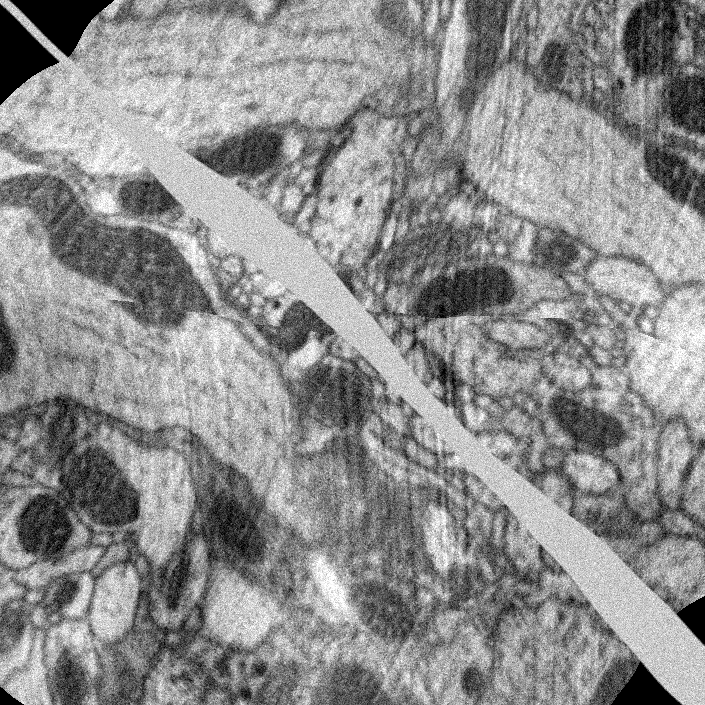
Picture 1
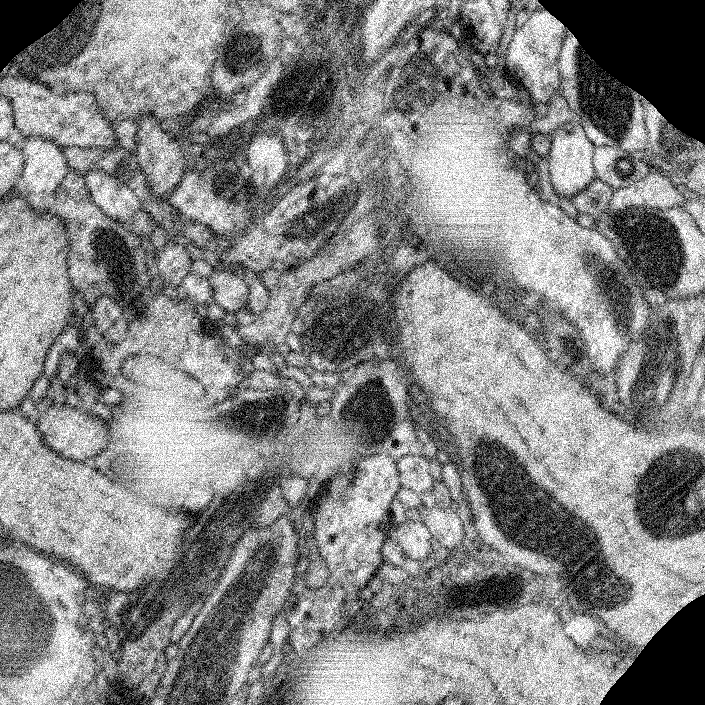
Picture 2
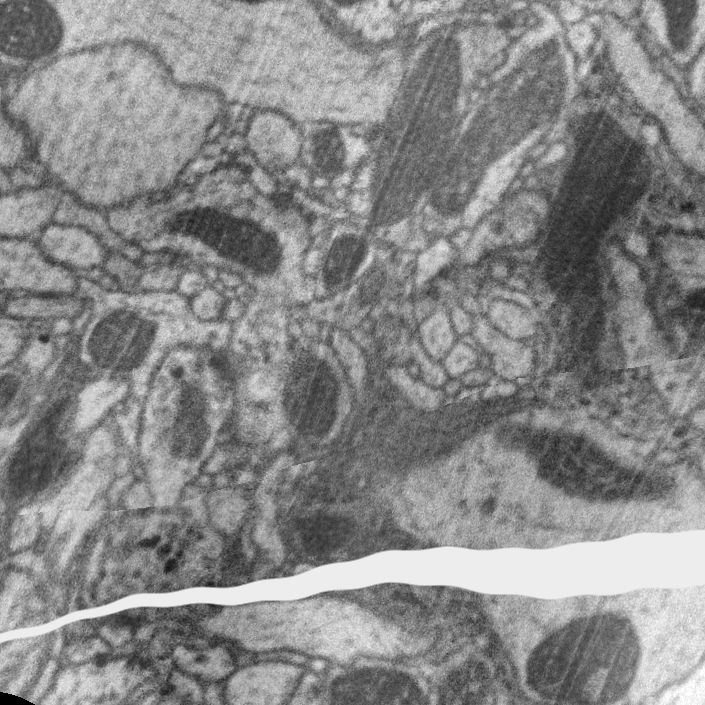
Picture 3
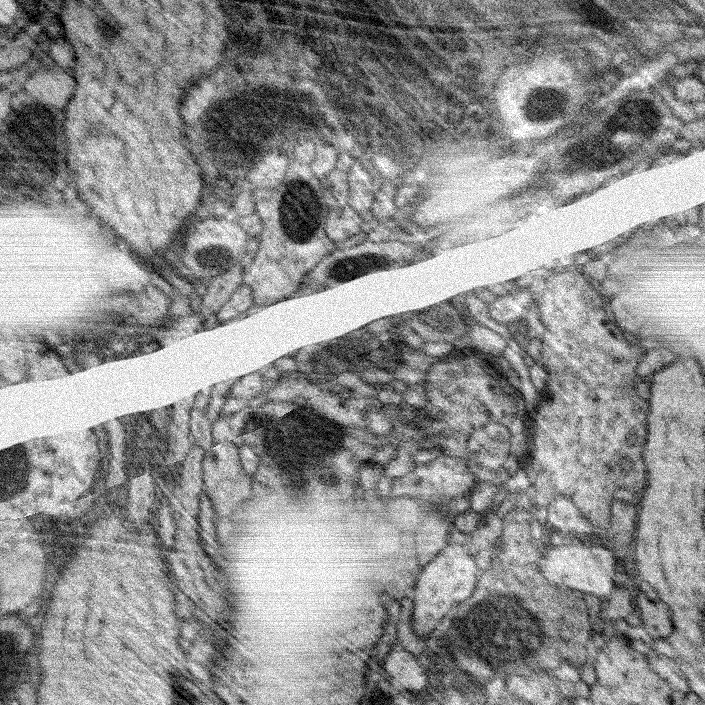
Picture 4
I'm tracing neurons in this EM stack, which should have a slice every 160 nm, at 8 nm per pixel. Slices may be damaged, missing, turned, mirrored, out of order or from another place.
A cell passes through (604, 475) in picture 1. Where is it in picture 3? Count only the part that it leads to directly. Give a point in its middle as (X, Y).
(78, 250)

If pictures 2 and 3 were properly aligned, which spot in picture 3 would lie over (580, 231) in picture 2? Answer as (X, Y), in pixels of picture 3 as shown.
(344, 652)

